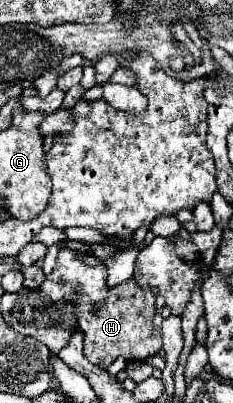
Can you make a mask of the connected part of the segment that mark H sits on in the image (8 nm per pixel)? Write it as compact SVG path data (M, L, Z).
M61 247L57 265L51 275L45 277L41 291L51 301L73 303L79 331L85 337L83 353L93 365L107 369L117 357L127 361L145 361L161 351L161 333L153 327L155 293L151 289L141 289L133 277L119 287L109 287L107 267L95 257Z

